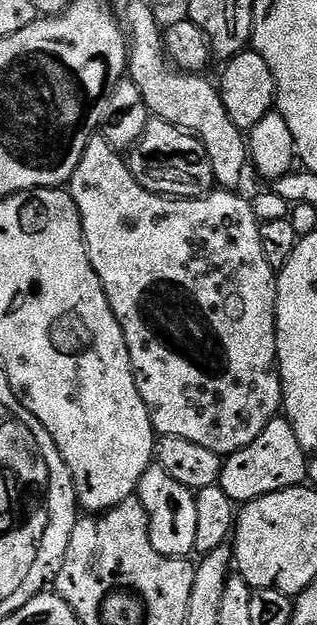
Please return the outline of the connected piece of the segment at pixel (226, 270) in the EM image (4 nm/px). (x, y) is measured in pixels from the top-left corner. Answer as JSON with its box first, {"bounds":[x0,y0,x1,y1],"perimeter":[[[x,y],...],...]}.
{"bounds":[70,137,284,457],"perimeter":[[[93,137],[86,145],[86,153],[82,153],[82,161],[78,161],[78,169],[74,169],[70,184],[70,194],[80,214],[84,230],[84,244],[88,250],[90,265],[94,265],[94,273],[98,273],[98,281],[102,281],[102,289],[110,301],[110,309],[114,309],[114,317],[118,317],[118,325],[122,325],[122,333],[126,337],[126,345],[130,349],[132,372],[136,375],[138,393],[142,393],[142,401],[150,413],[152,430],[157,436],[186,437],[186,441],[194,441],[194,445],[202,445],[210,449],[210,453],[218,453],[221,457],[233,455],[242,450],[250,441],[270,425],[272,419],[281,414],[284,394],[278,368],[276,366],[276,277],[277,271],[270,269],[266,256],[262,253],[261,222],[257,219],[251,202],[236,195],[232,189],[213,189],[208,195],[197,199],[174,199],[166,195],[156,195],[147,191],[132,176],[125,156],[115,151],[102,137]]]}

